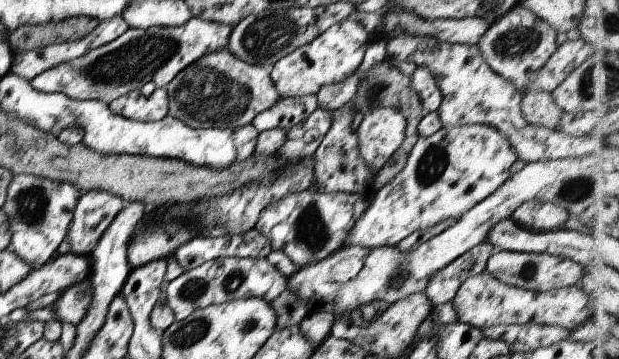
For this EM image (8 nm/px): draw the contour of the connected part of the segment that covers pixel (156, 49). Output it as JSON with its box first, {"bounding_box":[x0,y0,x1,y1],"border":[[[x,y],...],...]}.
{"bounding_box":[29,16,233,104],"border":[[[192,16],[183,25],[175,27],[151,26],[144,30],[127,28],[113,41],[92,49],[77,59],[60,63],[57,67],[36,75],[29,83],[33,89],[43,93],[57,92],[72,100],[97,100],[108,104],[119,96],[141,89],[147,81],[153,81],[155,88],[165,87],[179,71],[201,56],[225,49],[232,27],[233,25],[228,26]]]}

